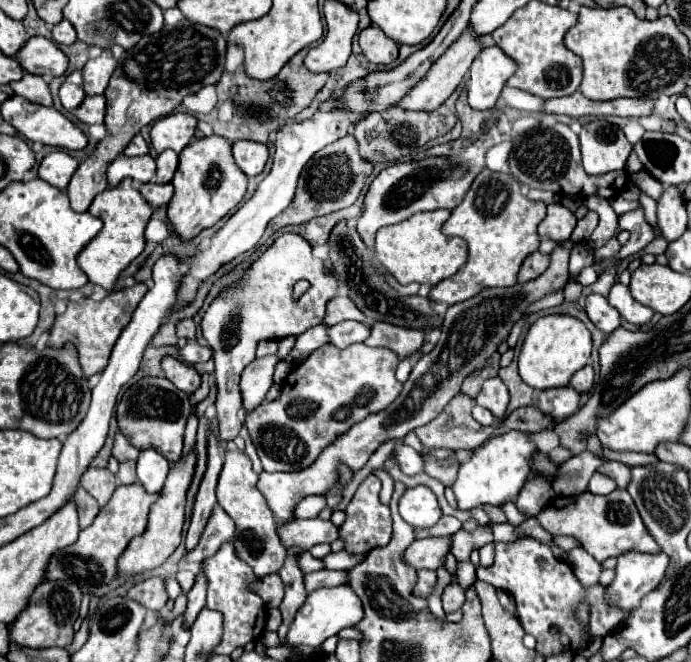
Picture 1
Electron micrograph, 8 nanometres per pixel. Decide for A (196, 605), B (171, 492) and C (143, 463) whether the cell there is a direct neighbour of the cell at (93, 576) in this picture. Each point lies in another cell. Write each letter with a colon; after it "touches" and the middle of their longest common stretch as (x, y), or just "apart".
A: apart
B: touches (138, 535)
C: touches (145, 488)

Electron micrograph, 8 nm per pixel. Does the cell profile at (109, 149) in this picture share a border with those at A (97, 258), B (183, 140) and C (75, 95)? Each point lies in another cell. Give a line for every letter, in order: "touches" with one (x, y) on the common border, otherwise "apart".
A: touches (95, 196)
B: touches (165, 116)
C: apart

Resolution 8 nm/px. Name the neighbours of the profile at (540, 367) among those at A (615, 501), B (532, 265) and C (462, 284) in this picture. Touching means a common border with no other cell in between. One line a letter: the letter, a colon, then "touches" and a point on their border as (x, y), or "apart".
A: apart
B: apart
C: apart

